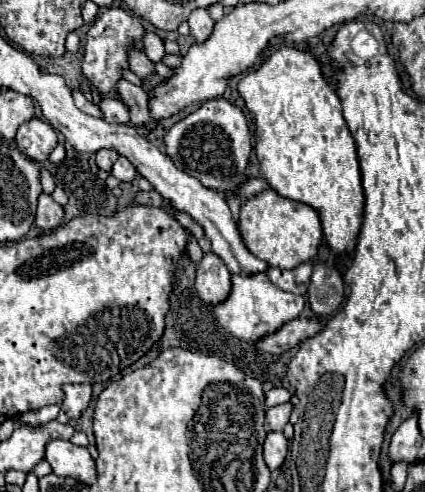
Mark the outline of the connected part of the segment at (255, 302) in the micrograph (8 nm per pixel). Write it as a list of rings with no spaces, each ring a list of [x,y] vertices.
[[[262,272],[254,274],[254,276],[234,274],[232,290],[230,290],[228,298],[218,302],[212,310],[214,310],[218,324],[224,326],[226,330],[230,330],[230,334],[234,334],[236,338],[246,340],[246,342],[256,342],[258,338],[278,330],[278,326],[282,326],[284,322],[298,318],[300,312],[304,310],[304,298],[296,296],[292,292],[278,290],[276,286],[270,284],[266,274],[262,274]]]

